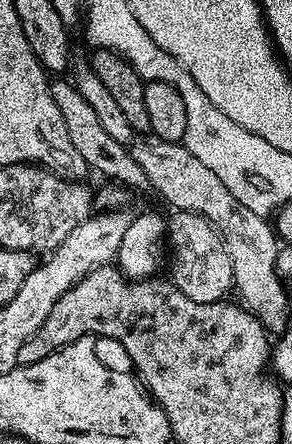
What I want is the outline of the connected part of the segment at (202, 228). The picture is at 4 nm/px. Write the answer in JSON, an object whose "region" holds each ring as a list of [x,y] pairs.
{"region":[[[174,210],[171,215],[167,219],[167,265],[172,283],[191,301],[222,302],[228,296],[225,294],[234,290],[234,281],[231,258],[221,235],[204,216],[193,211]]]}

